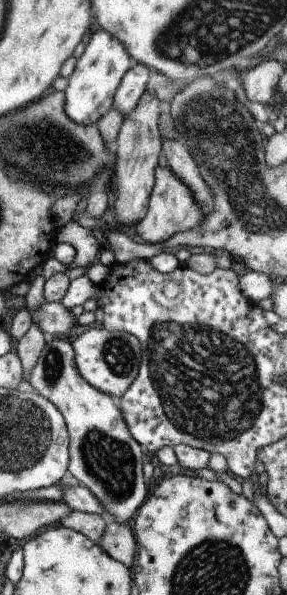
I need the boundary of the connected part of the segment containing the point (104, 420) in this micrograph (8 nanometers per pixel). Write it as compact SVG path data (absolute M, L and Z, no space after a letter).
M54 338L46 342L26 380L34 392L48 398L64 416L70 438L68 478L86 486L96 500L102 502L102 508L110 516L108 520L114 520L120 526L130 524L146 498L146 478L142 478L146 452L140 450L140 444L130 436L116 398L96 390L80 376L70 338Z

